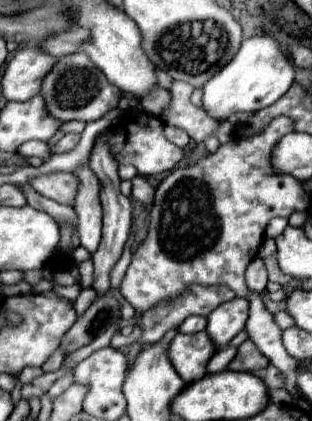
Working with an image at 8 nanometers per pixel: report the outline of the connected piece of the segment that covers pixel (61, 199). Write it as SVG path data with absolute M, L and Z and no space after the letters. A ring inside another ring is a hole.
M48 173L48 175L38 175L38 177L30 179L30 185L38 193L42 193L58 203L74 205L78 179L72 173Z

